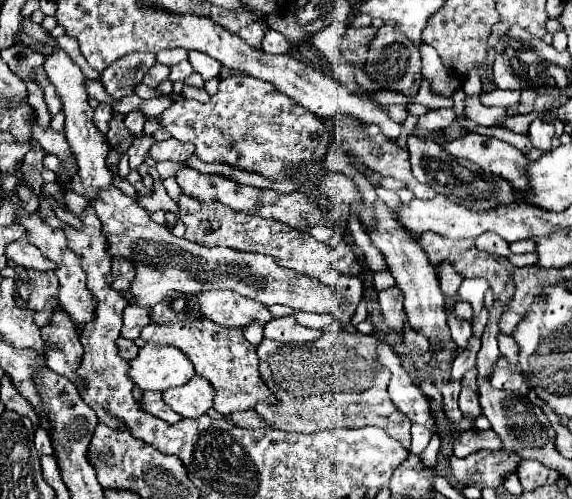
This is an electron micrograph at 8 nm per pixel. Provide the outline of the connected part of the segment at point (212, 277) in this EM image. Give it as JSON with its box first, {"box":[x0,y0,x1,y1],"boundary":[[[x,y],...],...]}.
{"box":[21,18,349,312],"boundary":[[[23,18],[21,26],[31,38],[47,42],[49,46],[55,46],[55,52],[45,60],[45,72],[51,80],[51,84],[57,88],[57,94],[63,102],[65,112],[65,132],[67,142],[77,158],[79,176],[83,176],[85,186],[85,198],[95,208],[99,220],[103,222],[103,232],[109,240],[109,254],[113,256],[125,256],[125,258],[139,258],[135,262],[137,278],[131,284],[133,302],[139,306],[155,306],[161,302],[169,290],[181,292],[181,294],[201,294],[213,288],[221,290],[233,290],[245,298],[251,298],[255,302],[261,302],[265,306],[271,304],[285,304],[293,310],[305,310],[305,312],[335,312],[339,308],[347,308],[349,302],[341,296],[337,296],[329,286],[315,282],[309,276],[297,274],[295,270],[281,268],[275,258],[265,254],[249,254],[239,252],[231,248],[207,248],[195,242],[189,242],[185,238],[177,238],[161,224],[155,224],[149,218],[149,212],[143,210],[133,198],[125,196],[119,188],[113,186],[113,176],[107,168],[107,154],[109,144],[107,138],[95,128],[93,124],[93,108],[87,104],[87,90],[85,90],[85,76],[79,70],[79,66],[59,48],[57,40],[51,38],[49,32],[45,32],[39,24],[31,22],[31,18]]]}

